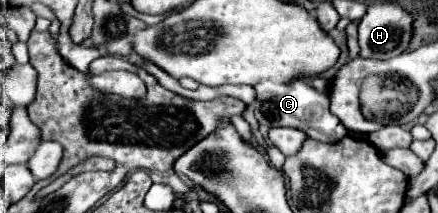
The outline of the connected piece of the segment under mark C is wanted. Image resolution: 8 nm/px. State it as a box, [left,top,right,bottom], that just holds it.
[253,78,349,142]

